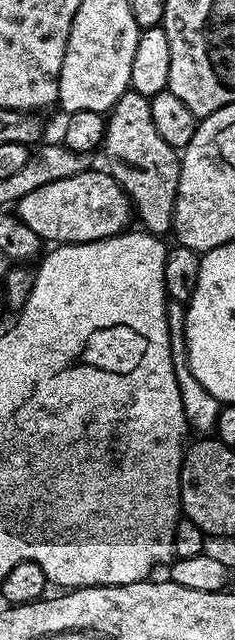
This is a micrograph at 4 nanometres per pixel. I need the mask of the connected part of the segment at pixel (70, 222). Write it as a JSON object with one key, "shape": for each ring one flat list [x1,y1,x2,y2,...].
{"shape":[[87,169,76,173,76,177,51,181,36,189,36,193,28,193,16,205,18,219,50,245,87,243,121,235,131,226,132,204,126,190,112,178,109,170,101,170]]}

